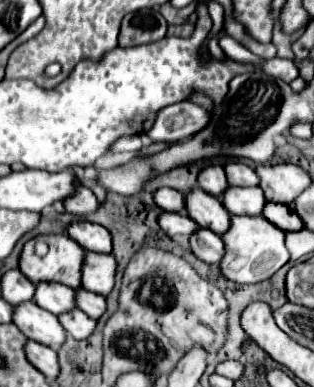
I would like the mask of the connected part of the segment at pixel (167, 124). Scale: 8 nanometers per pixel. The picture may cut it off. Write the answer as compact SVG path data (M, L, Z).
M190 101L174 103L158 111L158 117L146 135L158 143L184 141L190 133L196 133L206 125L206 117L210 115L202 107L190 105Z

